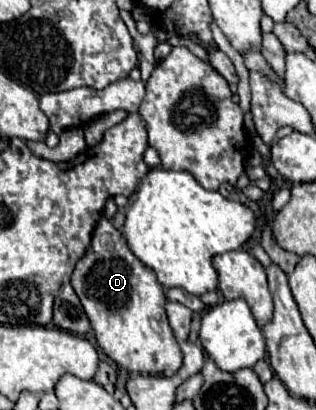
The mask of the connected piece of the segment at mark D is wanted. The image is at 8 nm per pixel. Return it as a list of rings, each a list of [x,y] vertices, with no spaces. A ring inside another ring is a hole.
[[[105,216],[97,222],[91,244],[71,274],[71,286],[91,320],[99,346],[123,370],[163,376],[179,370],[183,356],[167,322],[163,288],[157,284],[155,272],[141,264],[121,232]]]

